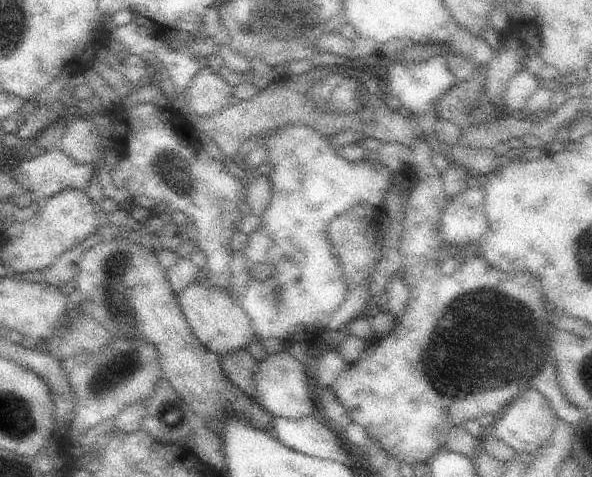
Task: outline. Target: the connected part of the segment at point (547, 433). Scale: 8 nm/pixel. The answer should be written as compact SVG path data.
M529 387L527 391L523 391L503 413L503 417L495 423L489 425L489 431L499 437L501 441L509 443L513 447L515 453L529 453L529 455L537 455L539 449L553 437L553 431L557 427L557 415L551 409L549 401L535 389Z

